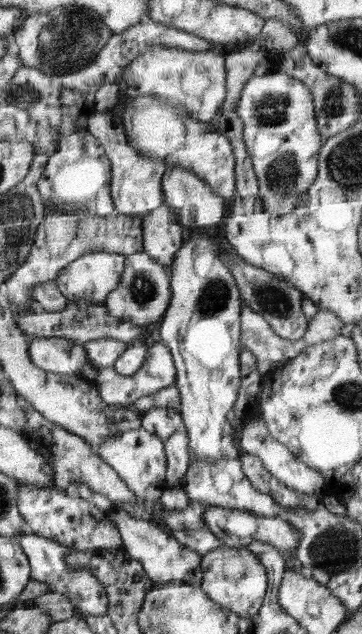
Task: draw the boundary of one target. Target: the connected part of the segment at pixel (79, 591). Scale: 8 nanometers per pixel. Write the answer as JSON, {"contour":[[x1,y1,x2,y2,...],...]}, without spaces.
{"contour":[[22,533,18,537,20,537,22,547,30,559,32,580,48,583,50,592,67,594,76,605,78,616,87,617,108,613,110,601,105,585,102,585,88,564,82,568,74,568,66,561,66,557,72,551,70,546,64,546,56,540,34,533]]}

